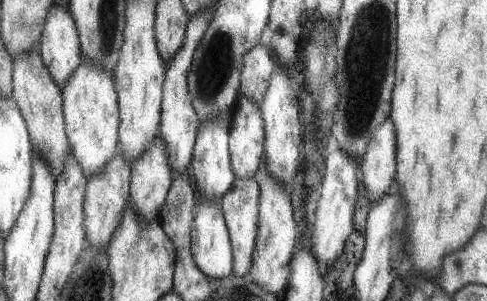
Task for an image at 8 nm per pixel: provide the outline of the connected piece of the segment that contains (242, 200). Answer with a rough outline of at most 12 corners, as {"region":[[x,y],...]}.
{"region":[[235,177],[220,201],[234,258],[232,274],[252,267],[260,189]]}

